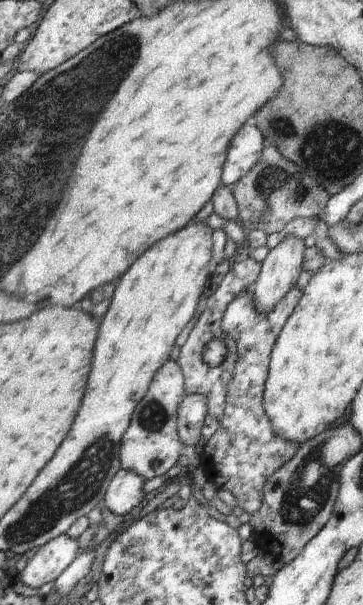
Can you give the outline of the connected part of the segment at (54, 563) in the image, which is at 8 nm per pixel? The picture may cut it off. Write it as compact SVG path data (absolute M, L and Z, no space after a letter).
M60 535L56 539L46 543L28 561L19 575L19 581L27 587L39 589L64 573L68 565L79 557L80 545L76 539L68 535Z

